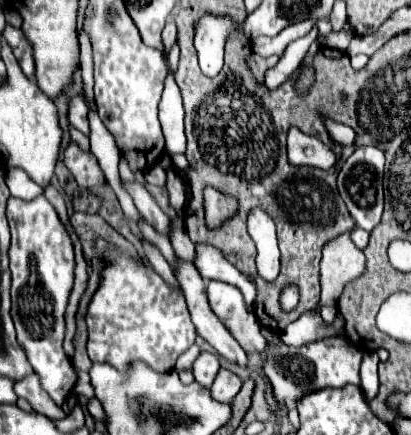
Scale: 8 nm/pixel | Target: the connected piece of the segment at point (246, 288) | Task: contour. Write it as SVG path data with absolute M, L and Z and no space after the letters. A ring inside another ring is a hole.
M195 244L193 264L199 270L199 274L207 280L221 280L221 282L237 286L243 292L249 310L253 308L253 302L255 302L255 284L253 284L253 280L249 280L233 264L229 264L217 248L211 248L211 244Z

